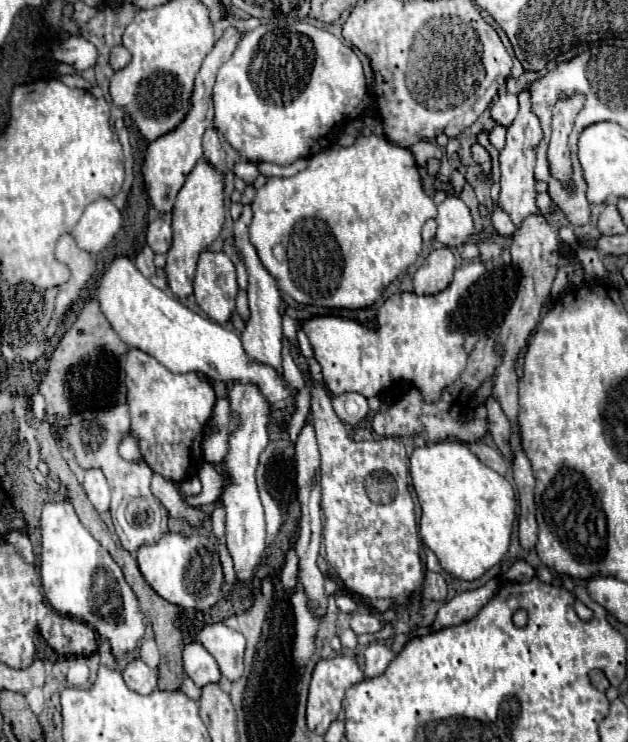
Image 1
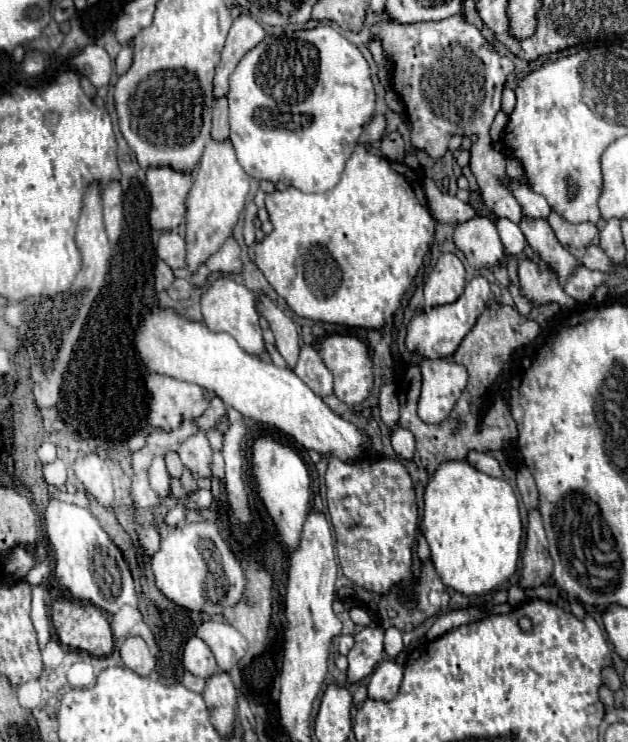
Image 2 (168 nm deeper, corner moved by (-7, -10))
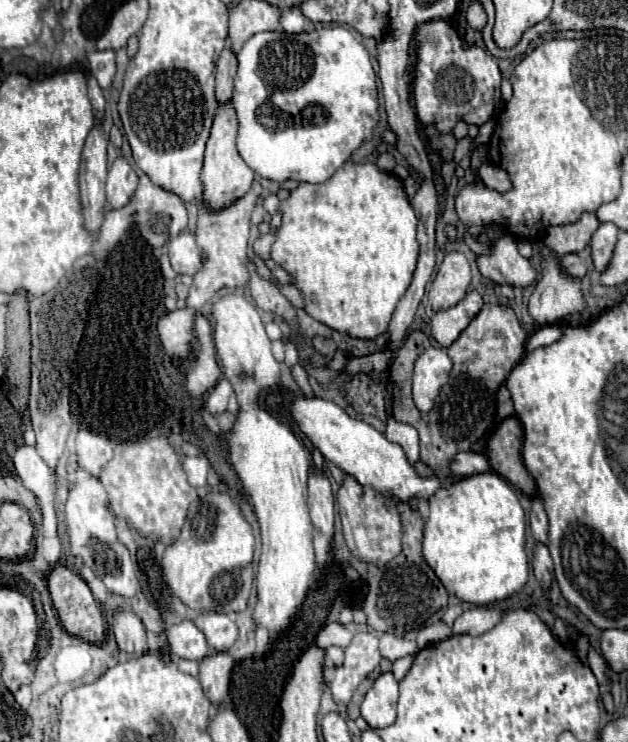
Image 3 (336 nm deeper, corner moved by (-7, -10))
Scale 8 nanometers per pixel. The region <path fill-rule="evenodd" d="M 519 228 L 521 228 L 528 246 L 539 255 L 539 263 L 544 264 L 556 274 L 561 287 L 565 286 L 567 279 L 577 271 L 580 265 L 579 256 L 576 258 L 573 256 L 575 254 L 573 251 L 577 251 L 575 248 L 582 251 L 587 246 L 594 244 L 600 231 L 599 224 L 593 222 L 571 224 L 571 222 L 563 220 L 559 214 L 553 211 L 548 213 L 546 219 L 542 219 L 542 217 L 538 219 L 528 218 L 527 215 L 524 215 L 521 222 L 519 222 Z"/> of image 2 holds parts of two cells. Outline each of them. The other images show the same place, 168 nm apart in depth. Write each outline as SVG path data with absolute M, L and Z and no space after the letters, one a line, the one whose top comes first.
M553 211L548 213L546 221L563 247L568 247L573 251L577 251L575 248L582 251L587 246L594 244L600 231L599 224L593 222L571 224L571 222L563 220L559 214Z
M524 215L519 222L519 228L521 228L528 246L539 255L539 263L554 272L559 285L564 287L567 279L577 271L580 265L579 256L575 258L573 250L563 247L555 237L553 229L542 217L535 219Z

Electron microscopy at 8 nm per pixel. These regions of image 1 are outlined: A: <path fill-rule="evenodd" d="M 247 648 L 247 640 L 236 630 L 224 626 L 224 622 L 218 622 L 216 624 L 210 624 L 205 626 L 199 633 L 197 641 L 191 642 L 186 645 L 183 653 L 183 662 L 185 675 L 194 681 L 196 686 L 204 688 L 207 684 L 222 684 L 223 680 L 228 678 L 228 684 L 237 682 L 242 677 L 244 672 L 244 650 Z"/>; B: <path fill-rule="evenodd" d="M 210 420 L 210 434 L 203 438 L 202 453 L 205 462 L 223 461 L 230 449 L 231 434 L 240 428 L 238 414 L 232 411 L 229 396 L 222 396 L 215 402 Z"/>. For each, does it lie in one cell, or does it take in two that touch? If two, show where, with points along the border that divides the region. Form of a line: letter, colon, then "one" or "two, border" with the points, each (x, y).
A: two, border (199, 640), (217, 664), (222, 680)
B: one

